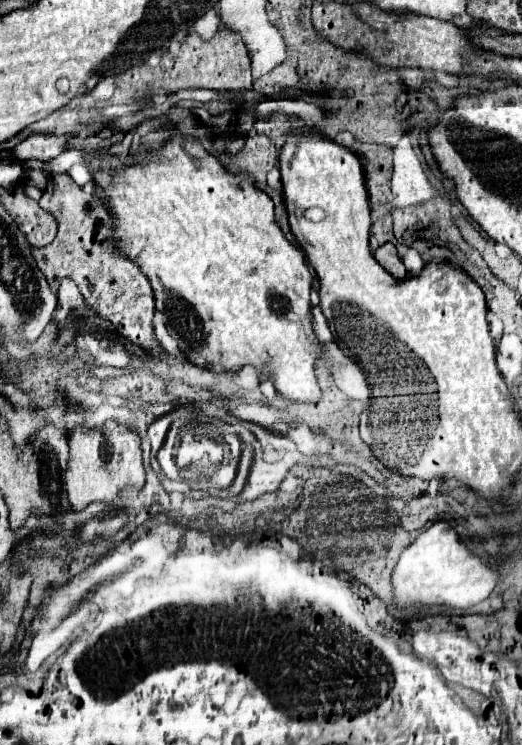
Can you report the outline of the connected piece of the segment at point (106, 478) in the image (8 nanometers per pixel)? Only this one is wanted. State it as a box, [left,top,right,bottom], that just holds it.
[66,422,144,512]

